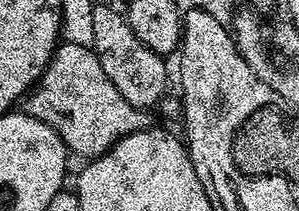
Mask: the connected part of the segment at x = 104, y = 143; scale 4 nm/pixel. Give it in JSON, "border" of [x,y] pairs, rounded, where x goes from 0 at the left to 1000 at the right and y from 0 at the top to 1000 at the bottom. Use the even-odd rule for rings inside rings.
{"border":[[[207,190],[177,237],[144,355],[84,445],[77,531],[97,555],[130,564],[171,597],[214,659],[221,711],[234,730],[261,725],[264,739],[284,744],[281,754],[338,744],[405,649],[462,630],[492,592],[488,521],[438,507],[438,488],[425,488],[425,469],[411,469],[411,450],[398,450],[385,393],[371,393],[371,374],[358,374],[344,318],[331,318],[331,280],[314,261],[308,227],[221,190]]]}

